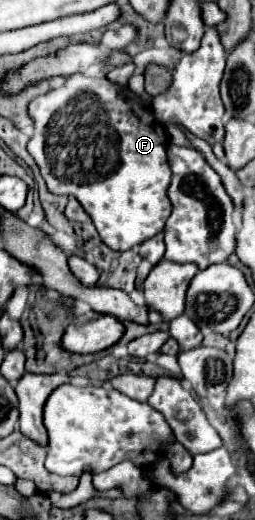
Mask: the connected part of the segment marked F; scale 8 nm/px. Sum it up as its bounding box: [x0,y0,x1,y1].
[27,73,169,251]

